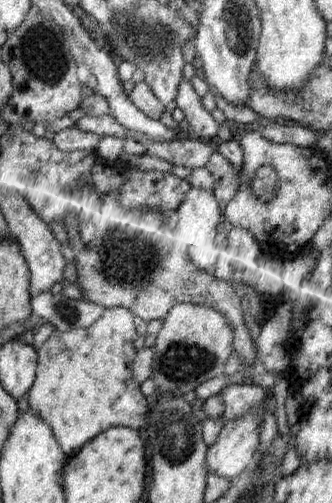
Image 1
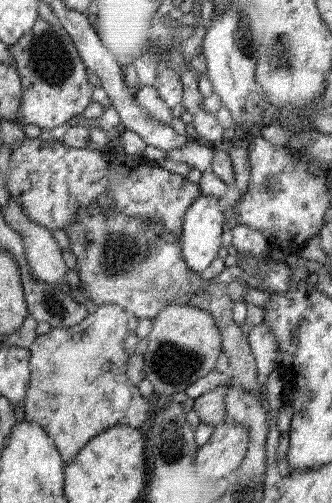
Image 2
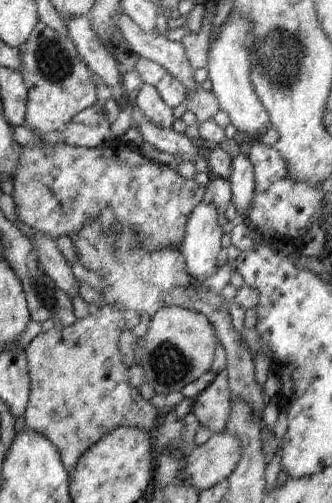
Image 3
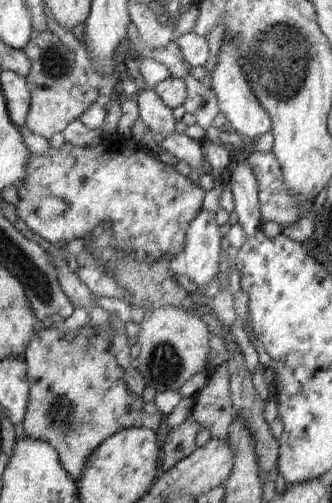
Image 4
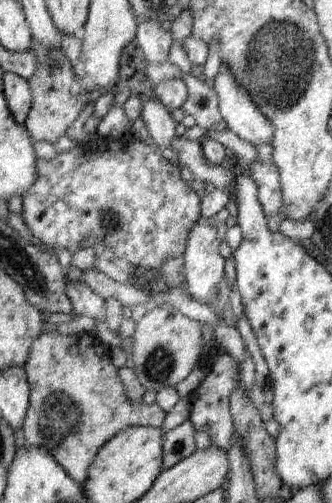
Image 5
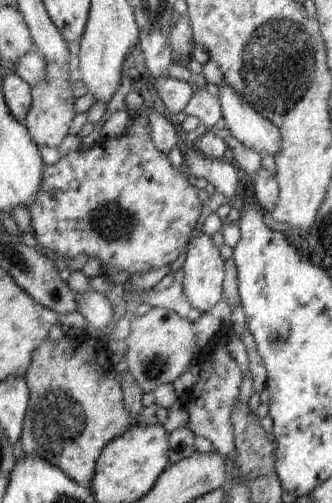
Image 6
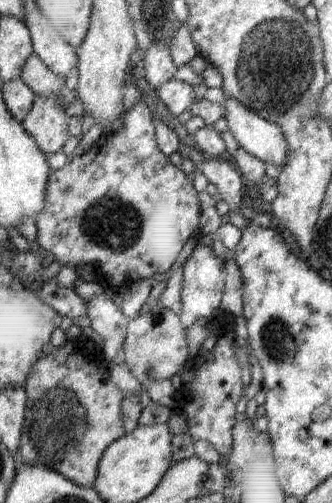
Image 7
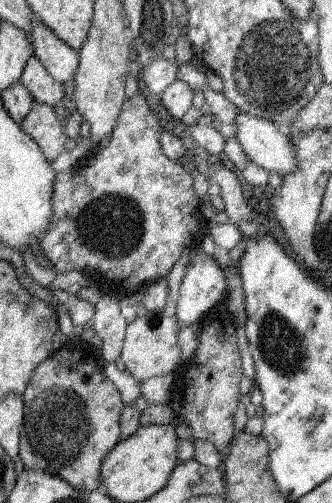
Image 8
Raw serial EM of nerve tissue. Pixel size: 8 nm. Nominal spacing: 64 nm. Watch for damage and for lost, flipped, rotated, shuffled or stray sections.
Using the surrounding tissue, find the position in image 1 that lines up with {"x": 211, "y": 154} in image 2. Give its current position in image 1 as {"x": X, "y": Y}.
{"x": 206, "y": 152}

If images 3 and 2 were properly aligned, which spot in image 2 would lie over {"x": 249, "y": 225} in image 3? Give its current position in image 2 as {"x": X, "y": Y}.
{"x": 249, "y": 225}

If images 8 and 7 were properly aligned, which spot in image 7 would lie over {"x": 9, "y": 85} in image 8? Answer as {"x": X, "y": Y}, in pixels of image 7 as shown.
{"x": 9, "y": 85}

